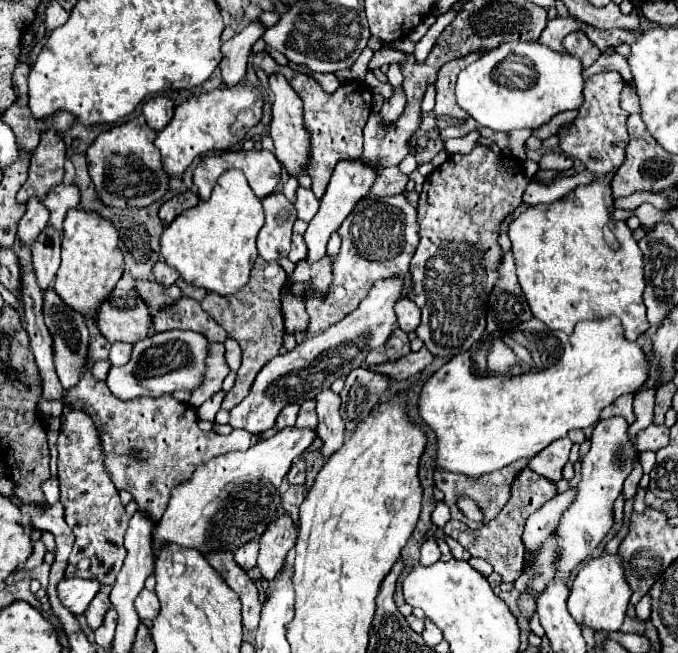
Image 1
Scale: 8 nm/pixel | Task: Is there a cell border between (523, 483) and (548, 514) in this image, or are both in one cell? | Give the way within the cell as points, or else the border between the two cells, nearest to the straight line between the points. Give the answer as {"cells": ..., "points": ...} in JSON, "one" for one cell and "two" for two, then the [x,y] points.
{"cells":"two","points":[[526,550],[522,542],[522,536],[527,519],[557,495]]}

